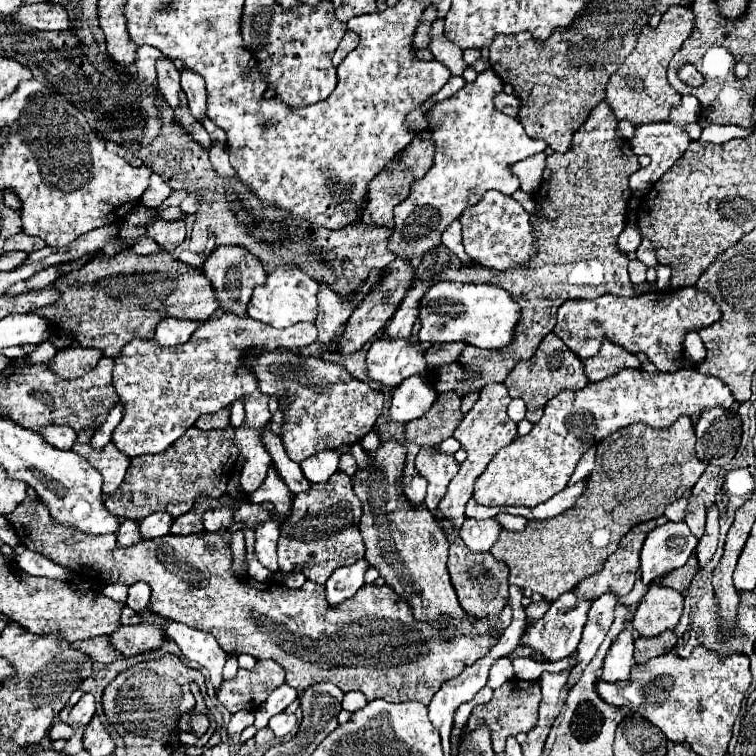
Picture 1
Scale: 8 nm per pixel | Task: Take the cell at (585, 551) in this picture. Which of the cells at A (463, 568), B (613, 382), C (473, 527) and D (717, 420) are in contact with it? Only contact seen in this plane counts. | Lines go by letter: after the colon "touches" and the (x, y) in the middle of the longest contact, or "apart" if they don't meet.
A: touches (505, 563)
B: touches (644, 424)
C: touches (496, 540)
D: touches (695, 448)

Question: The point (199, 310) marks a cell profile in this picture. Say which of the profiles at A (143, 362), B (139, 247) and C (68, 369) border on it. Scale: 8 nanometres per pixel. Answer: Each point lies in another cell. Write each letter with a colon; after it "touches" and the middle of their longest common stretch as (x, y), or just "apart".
A: touches (131, 340)
B: touches (143, 254)
C: touches (93, 347)

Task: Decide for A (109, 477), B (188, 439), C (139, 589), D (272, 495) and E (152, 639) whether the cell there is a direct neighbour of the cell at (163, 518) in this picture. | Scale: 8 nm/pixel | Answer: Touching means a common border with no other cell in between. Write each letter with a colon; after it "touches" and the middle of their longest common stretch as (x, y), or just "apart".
A: apart
B: touches (156, 511)
C: apart
D: apart
E: apart

